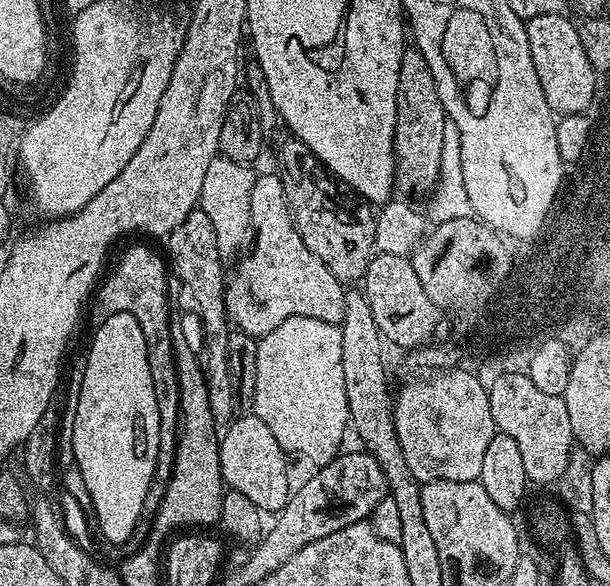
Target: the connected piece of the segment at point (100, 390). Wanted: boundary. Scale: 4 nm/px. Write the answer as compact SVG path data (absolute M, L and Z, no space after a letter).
M109 314L98 321L99 329L91 336L91 345L87 348L87 361L83 364L83 377L79 380L79 401L75 404L75 417L71 420L71 448L75 451L73 462L81 470L81 478L85 478L85 487L89 490L89 498L93 498L95 524L99 532L111 544L123 544L139 528L141 510L145 506L145 494L149 494L149 486L153 482L153 474L157 466L159 453L159 422L156 395L153 394L152 375L149 372L149 361L146 353L145 335L141 332L141 322L133 318L133 314Z

